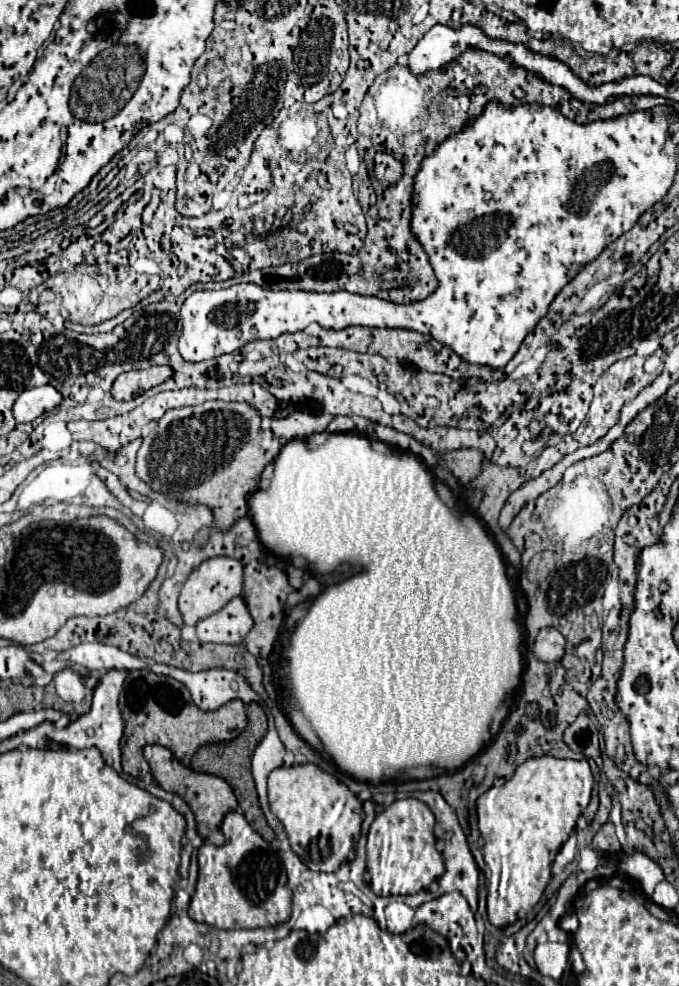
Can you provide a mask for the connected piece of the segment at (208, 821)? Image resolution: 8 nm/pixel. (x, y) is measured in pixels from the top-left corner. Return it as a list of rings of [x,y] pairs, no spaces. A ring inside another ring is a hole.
[[[146,746],[144,748],[144,758],[146,762],[150,764],[150,770],[154,774],[154,780],[166,790],[166,792],[172,792],[172,794],[178,794],[182,796],[182,800],[192,808],[194,816],[196,816],[196,824],[198,824],[198,834],[214,844],[214,846],[222,846],[224,844],[224,834],[220,830],[222,826],[222,820],[228,812],[236,810],[238,802],[236,802],[236,796],[232,792],[232,788],[218,776],[214,774],[200,774],[200,772],[194,772],[186,766],[182,766],[168,748],[164,746]]]

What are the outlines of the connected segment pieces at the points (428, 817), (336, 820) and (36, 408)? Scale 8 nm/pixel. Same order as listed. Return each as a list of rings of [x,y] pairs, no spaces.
[[[396,800],[388,806],[370,826],[368,832],[368,874],[370,888],[376,896],[404,896],[426,890],[434,880],[444,874],[444,860],[436,850],[434,836],[434,814],[430,808],[416,800]]]
[[[296,764],[288,768],[280,766],[272,770],[268,776],[268,800],[270,810],[286,830],[292,850],[306,866],[316,864],[312,850],[316,850],[318,838],[318,872],[336,872],[360,838],[360,826],[364,820],[362,802],[348,790],[344,782],[320,770],[316,764]]]
[[[40,386],[22,392],[14,404],[14,418],[18,422],[32,422],[40,414],[60,406],[62,394],[54,386]]]

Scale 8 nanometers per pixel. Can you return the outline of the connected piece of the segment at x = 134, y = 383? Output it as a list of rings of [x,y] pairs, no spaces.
[[[152,366],[146,370],[124,372],[116,378],[116,382],[112,386],[112,396],[116,400],[132,400],[132,398],[140,396],[142,392],[146,392],[148,388],[162,384],[172,374],[174,374],[174,370],[170,366]]]

